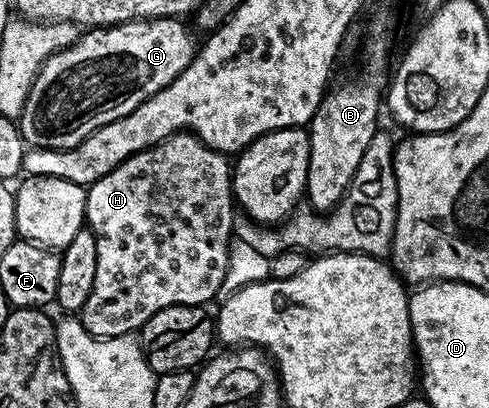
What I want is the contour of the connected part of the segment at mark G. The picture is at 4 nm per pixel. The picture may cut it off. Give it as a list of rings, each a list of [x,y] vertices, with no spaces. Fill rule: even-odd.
[[[181,18],[148,19],[133,23],[115,23],[112,27],[99,27],[79,34],[71,47],[57,51],[43,65],[28,97],[24,101],[21,119],[17,120],[22,137],[30,147],[53,151],[67,151],[78,147],[92,132],[104,125],[132,113],[146,99],[162,91],[194,60],[196,43],[190,40]]]

